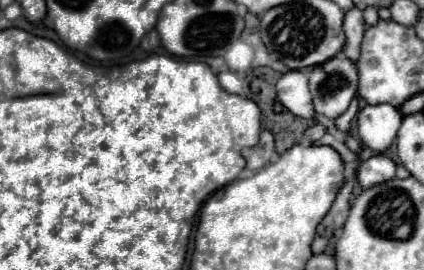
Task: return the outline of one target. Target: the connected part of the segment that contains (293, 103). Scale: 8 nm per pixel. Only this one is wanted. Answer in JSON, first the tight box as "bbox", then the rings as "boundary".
{"bbox":[277,69,337,135],"boundary":[[[293,69],[281,75],[281,79],[277,81],[277,99],[297,117],[305,117],[305,119],[313,119],[317,123],[325,123],[327,131],[337,135],[337,127],[331,119],[325,119],[321,115],[315,113],[313,103],[311,103],[311,93],[307,87],[307,75],[301,69]]]}

